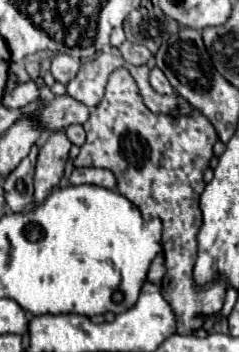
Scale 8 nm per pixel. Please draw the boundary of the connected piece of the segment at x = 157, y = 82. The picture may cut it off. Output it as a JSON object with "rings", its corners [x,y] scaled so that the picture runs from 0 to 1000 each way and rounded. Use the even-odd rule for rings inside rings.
{"rings":[[[632,196],[632,213],[623,213],[623,230],[632,230],[632,247],[657,259],[657,264],[682,264],[682,270],[724,270],[732,253],[707,241],[699,219],[682,213],[674,196]]]}

